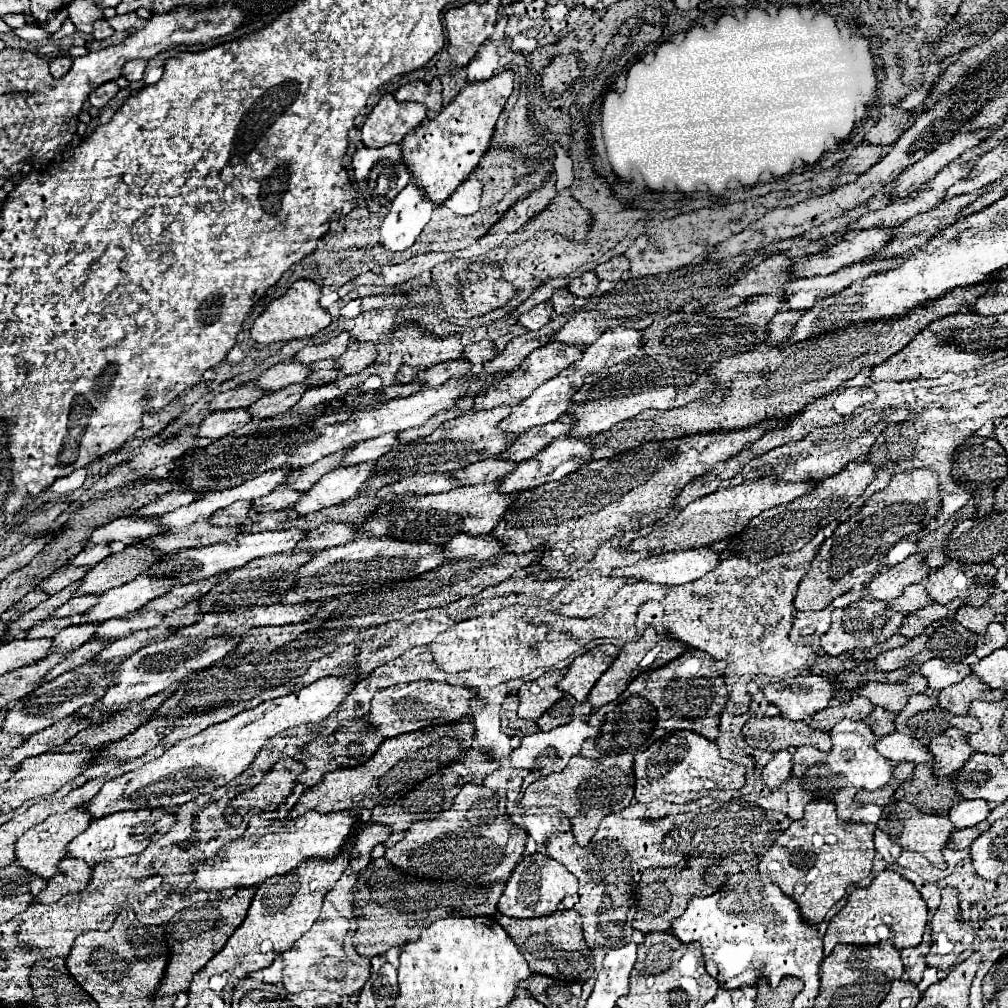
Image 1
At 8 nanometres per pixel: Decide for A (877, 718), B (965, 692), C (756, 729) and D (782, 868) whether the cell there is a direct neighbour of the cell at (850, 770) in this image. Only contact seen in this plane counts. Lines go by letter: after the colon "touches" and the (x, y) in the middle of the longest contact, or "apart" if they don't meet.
A: touches (870, 728)
B: apart
C: touches (815, 747)
D: touches (822, 799)

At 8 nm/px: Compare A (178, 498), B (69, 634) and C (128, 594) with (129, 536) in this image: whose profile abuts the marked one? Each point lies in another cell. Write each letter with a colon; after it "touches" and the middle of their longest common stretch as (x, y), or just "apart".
A: touches (141, 516)
B: apart
C: apart

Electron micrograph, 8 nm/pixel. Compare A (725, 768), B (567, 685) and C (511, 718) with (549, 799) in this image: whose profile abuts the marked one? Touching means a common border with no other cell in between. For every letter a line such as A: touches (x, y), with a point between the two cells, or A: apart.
A: touches (633, 771)
B: apart
C: apart

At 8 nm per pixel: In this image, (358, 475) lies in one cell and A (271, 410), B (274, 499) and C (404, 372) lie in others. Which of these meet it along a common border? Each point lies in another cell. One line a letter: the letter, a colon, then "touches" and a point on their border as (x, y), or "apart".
A: apart
B: touches (296, 502)
C: apart

